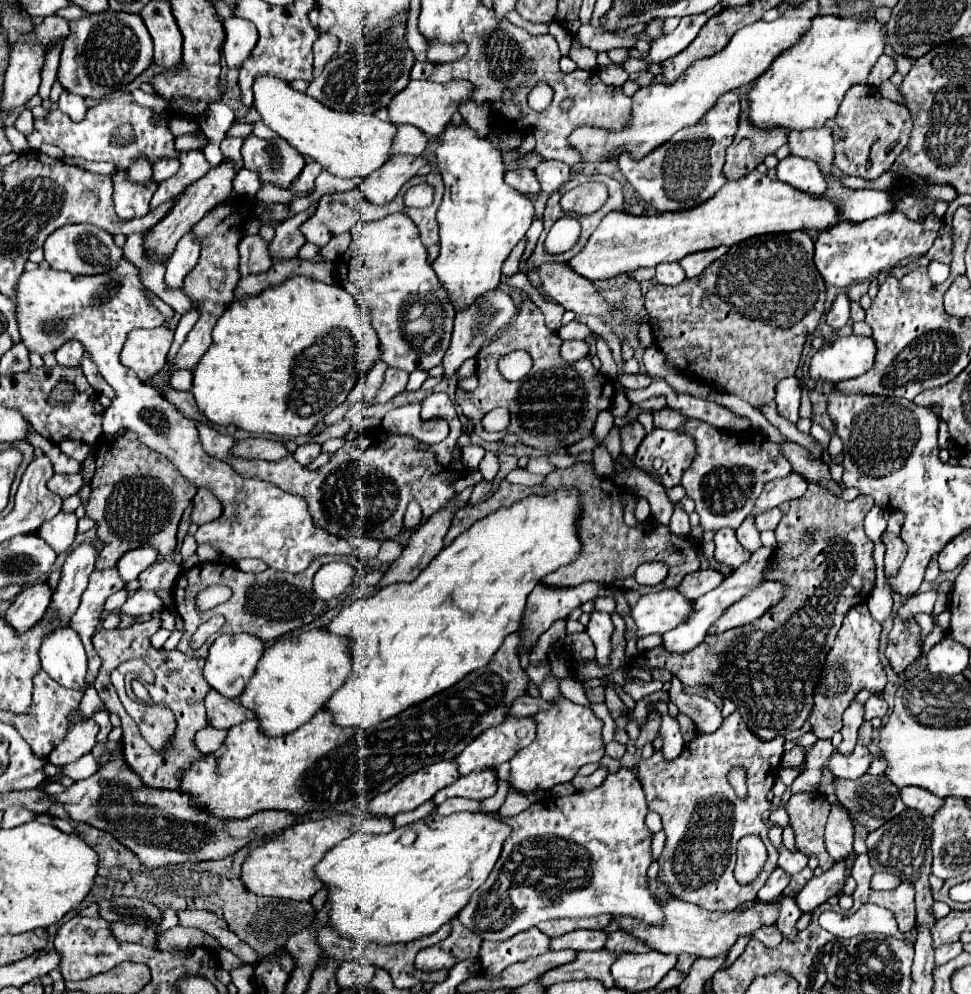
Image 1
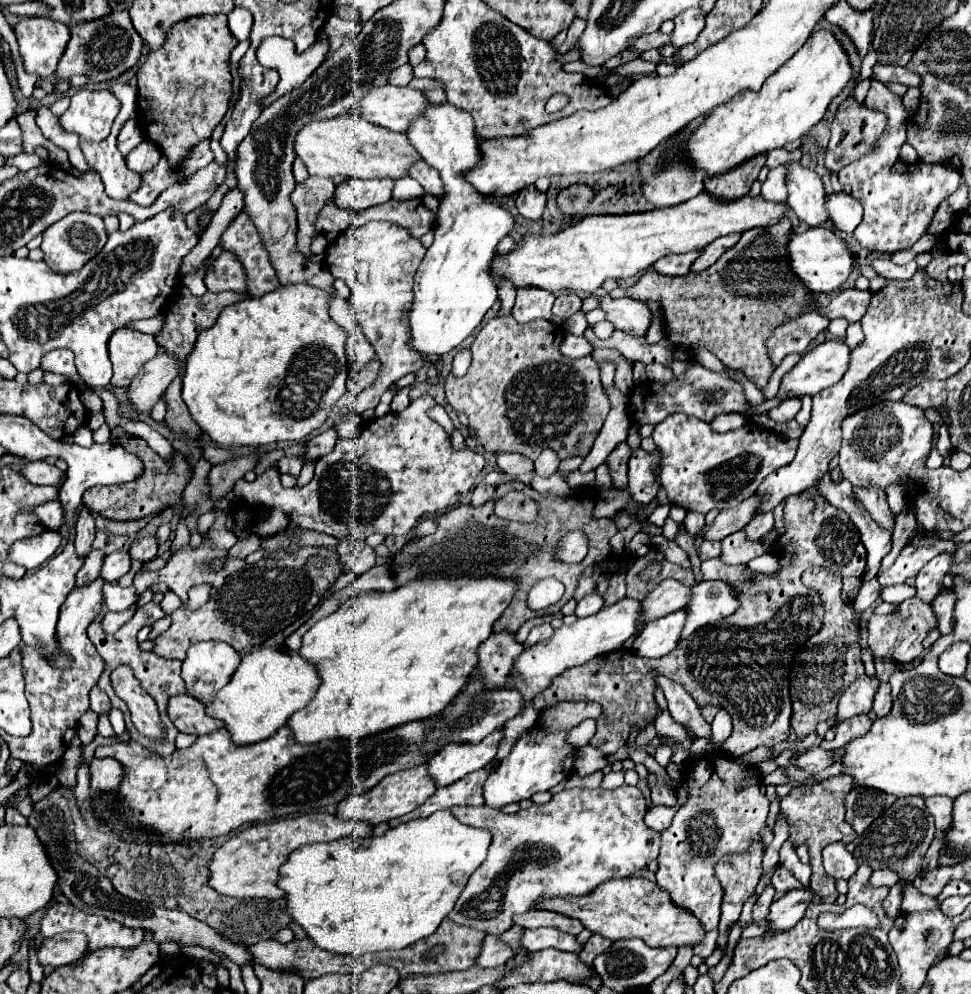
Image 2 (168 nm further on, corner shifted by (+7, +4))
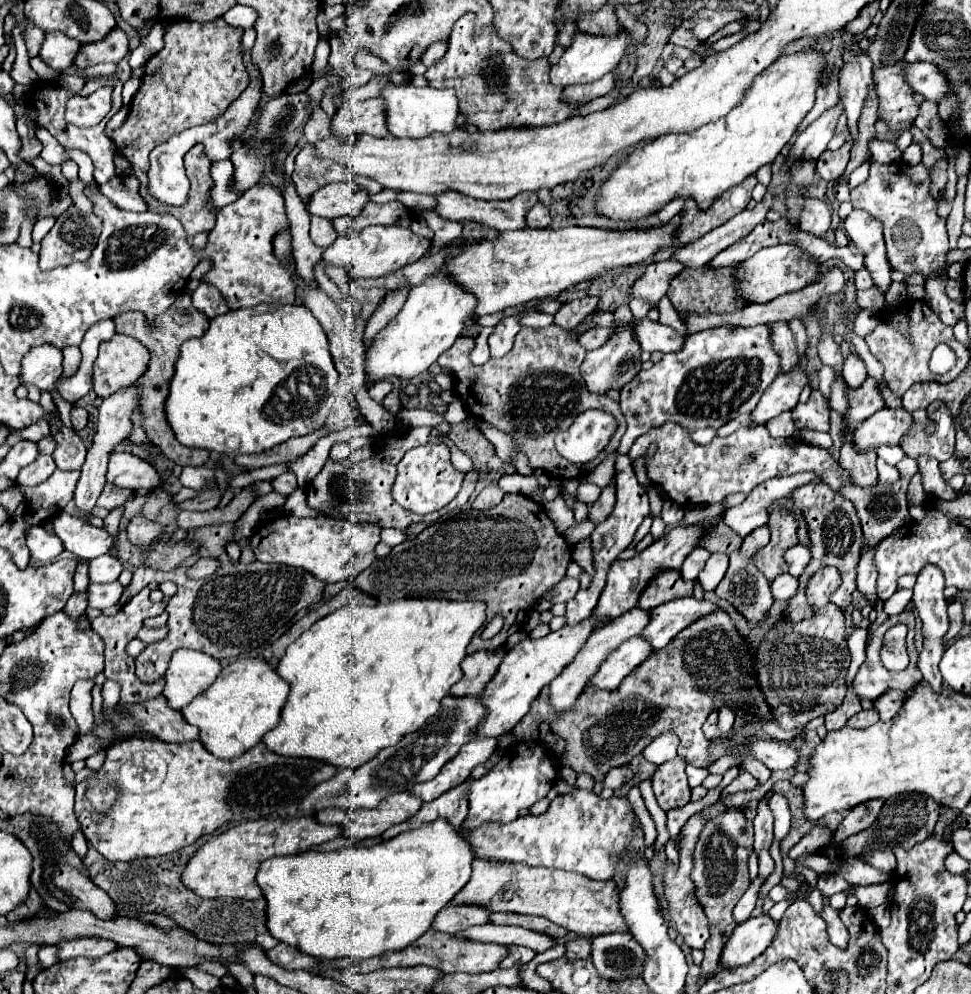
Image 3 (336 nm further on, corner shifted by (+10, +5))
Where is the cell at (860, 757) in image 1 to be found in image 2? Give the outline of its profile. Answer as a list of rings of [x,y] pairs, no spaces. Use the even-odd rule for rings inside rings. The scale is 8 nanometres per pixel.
[[[812,747],[810,751],[798,755],[794,765],[800,769],[806,769],[810,773],[818,773],[818,771],[828,769],[836,761],[836,755],[838,755],[836,751],[824,751],[820,747]]]

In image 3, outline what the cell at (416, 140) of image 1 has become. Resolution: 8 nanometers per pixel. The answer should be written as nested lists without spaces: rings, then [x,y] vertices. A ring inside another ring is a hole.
[[[445,192],[445,194],[439,194],[437,196],[437,214],[441,218],[447,218],[447,220],[457,220],[457,222],[463,222],[463,220],[471,220],[471,222],[477,222],[477,224],[483,224],[483,226],[489,226],[497,232],[507,232],[507,230],[523,230],[527,226],[525,222],[525,216],[527,212],[537,204],[537,192],[525,192],[525,194],[519,194],[517,198],[509,200],[509,202],[501,202],[501,200],[493,200],[493,202],[485,202],[485,200],[477,200],[477,198],[469,198],[465,194],[459,194],[459,192]]]

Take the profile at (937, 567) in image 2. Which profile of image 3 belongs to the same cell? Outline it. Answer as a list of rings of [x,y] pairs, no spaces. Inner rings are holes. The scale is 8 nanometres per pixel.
[[[925,566],[925,570],[921,570],[921,574],[917,576],[917,584],[913,588],[913,602],[917,608],[917,616],[919,616],[919,628],[923,634],[923,650],[919,652],[919,660],[917,666],[925,678],[925,682],[939,694],[943,690],[943,676],[939,672],[939,660],[943,658],[945,650],[947,650],[947,642],[943,640],[947,630],[949,630],[949,618],[947,618],[947,600],[943,596],[945,590],[945,578],[939,570],[935,570],[935,566]]]

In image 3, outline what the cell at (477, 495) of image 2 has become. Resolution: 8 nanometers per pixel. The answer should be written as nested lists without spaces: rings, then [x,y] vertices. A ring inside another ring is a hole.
[[[487,486],[485,490],[481,490],[481,494],[473,500],[473,508],[479,508],[479,510],[487,510],[487,508],[495,508],[501,500],[503,500],[503,490],[499,486]]]

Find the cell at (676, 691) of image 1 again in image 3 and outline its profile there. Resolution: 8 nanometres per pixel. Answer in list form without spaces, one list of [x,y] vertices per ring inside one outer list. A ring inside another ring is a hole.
[[[675,758],[671,762],[661,764],[651,784],[653,784],[653,794],[657,798],[657,804],[665,812],[673,808],[681,808],[691,800],[683,758]]]

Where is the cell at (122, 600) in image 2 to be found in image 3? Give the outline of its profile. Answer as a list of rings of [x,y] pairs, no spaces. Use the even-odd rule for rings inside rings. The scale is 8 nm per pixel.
[[[119,582],[113,584],[89,584],[87,586],[87,596],[89,596],[89,606],[103,610],[109,606],[115,606],[123,594],[123,586]]]

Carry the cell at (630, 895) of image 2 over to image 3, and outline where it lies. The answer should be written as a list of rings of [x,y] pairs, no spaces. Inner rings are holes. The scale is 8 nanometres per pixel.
[[[473,860],[471,880],[455,894],[449,906],[483,906],[489,912],[515,912],[527,916],[541,916],[579,936],[599,936],[611,932],[629,932],[619,912],[619,888],[605,880],[591,880],[581,874],[533,868],[515,862]]]

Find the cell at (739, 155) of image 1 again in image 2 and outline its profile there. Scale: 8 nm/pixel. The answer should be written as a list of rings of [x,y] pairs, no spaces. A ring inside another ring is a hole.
[[[760,153],[754,159],[748,159],[726,173],[706,177],[704,189],[720,199],[738,199],[750,191],[750,185],[758,177],[764,161],[766,161],[766,153]]]

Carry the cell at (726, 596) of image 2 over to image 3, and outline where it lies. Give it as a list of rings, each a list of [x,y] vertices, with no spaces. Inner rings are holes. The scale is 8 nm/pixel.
[[[677,598],[673,602],[667,602],[665,606],[657,606],[649,610],[649,624],[639,632],[641,638],[645,638],[651,648],[661,650],[665,648],[685,626],[699,620],[699,616],[709,614],[715,610],[715,604],[709,600],[697,600],[697,598]]]

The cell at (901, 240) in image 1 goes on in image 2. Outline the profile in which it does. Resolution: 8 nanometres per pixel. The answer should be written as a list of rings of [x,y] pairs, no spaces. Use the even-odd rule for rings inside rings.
[[[812,227],[806,233],[794,233],[788,245],[788,259],[792,259],[792,271],[804,279],[804,285],[812,293],[830,293],[840,289],[850,277],[852,269],[858,265],[858,257],[850,245],[828,227]]]

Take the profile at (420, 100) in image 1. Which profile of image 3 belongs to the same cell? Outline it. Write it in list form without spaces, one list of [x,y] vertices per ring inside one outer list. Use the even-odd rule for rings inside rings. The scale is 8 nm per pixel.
[[[379,98],[355,104],[343,102],[331,118],[331,134],[343,144],[351,144],[363,134],[385,138],[389,132],[385,130],[385,110],[381,110]]]

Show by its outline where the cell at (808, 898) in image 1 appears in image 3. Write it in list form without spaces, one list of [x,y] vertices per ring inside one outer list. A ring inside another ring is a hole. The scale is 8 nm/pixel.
[[[767,914],[749,918],[747,922],[739,924],[723,948],[719,964],[727,970],[747,966],[769,946],[769,942],[773,942],[775,928],[777,924]]]

